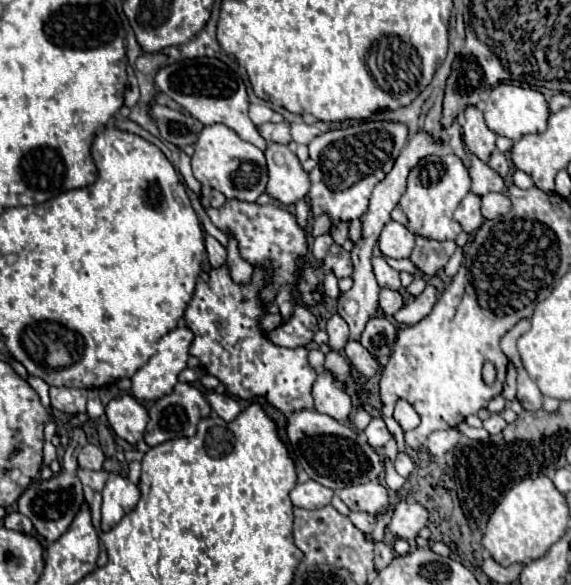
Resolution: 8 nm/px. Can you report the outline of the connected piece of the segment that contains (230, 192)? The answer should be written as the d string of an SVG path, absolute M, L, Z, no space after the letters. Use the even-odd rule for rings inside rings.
M224 124L206 126L196 142L196 152L192 156L192 172L194 178L206 190L218 190L226 196L226 200L242 200L242 202L256 202L256 198L266 188L266 160L262 150L254 144L244 142Z

